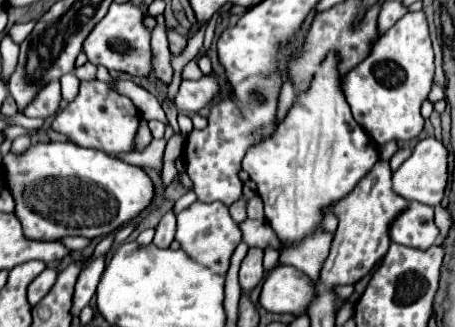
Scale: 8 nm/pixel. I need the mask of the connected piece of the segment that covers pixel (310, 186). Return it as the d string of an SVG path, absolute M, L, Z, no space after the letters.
M331 53L321 63L311 89L299 95L277 131L251 145L243 157L243 169L257 185L269 225L281 235L281 241L293 243L281 251L281 263L289 263L317 281L331 245L331 233L317 231L323 219L321 209L353 191L377 161L379 145L353 119L339 87L337 57Z

